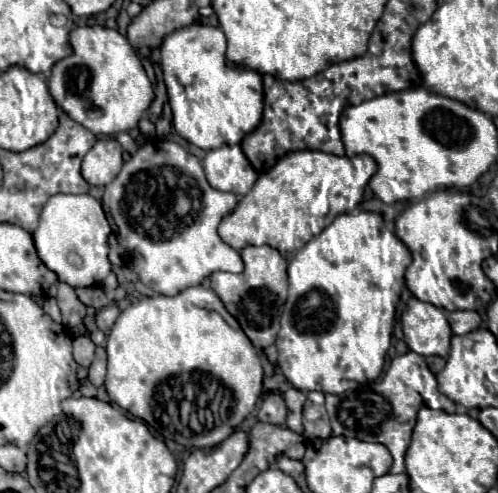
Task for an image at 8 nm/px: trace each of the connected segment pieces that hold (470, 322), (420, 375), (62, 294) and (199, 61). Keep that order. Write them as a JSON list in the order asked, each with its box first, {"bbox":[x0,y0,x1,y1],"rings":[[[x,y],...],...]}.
[{"bbox":[447,311,481,335],"rings":[[[453,311],[447,313],[447,321],[455,335],[465,335],[469,331],[475,331],[481,325],[481,317],[477,311]]]},{"bbox":[325,351,455,474],"rings":[[[409,351],[405,355],[395,357],[381,379],[377,379],[371,385],[359,387],[355,393],[351,393],[351,397],[347,397],[345,393],[343,395],[325,395],[333,433],[343,435],[343,437],[359,437],[363,441],[377,441],[377,443],[385,445],[393,455],[390,470],[393,474],[403,473],[403,469],[405,469],[403,457],[409,447],[417,409],[426,406],[435,410],[447,411],[447,413],[455,411],[455,403],[439,393],[435,375],[427,369],[425,361],[421,361],[421,359],[423,359],[421,355],[415,355],[413,351]]]},{"bbox":[57,283,85,329],"rings":[[[59,283],[57,289],[59,289],[57,291],[57,305],[59,305],[61,315],[63,315],[63,325],[67,329],[77,327],[85,317],[85,305],[77,299],[75,289],[71,285]]]},{"bbox":[161,25,263,151],"rings":[[[191,25],[167,35],[161,45],[161,69],[173,109],[173,127],[185,141],[205,151],[241,143],[263,116],[262,76],[257,71],[227,67],[225,43],[221,29]]]}]

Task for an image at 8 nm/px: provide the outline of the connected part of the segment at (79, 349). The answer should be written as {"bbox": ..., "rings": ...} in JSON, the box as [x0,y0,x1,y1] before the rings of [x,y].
{"bbox":[73,335,95,369],"rings":[[[81,335],[81,337],[73,339],[73,359],[75,359],[77,365],[87,369],[93,361],[93,355],[95,355],[95,345],[89,337]]]}

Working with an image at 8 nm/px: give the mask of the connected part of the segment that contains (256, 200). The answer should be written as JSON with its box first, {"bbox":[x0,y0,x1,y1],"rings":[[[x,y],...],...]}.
{"bbox":[219,149,377,253],"rings":[[[311,149],[287,153],[271,173],[263,173],[257,179],[235,211],[221,221],[219,237],[237,251],[247,245],[271,245],[281,253],[289,253],[313,235],[319,235],[337,215],[353,211],[363,199],[363,189],[375,171],[377,163],[369,155],[355,155],[351,159]]]}

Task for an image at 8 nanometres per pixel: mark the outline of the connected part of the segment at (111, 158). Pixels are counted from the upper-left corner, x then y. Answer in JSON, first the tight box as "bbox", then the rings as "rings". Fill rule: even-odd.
{"bbox":[81,137,123,187],"rings":[[[113,137],[99,139],[83,157],[83,165],[81,165],[83,179],[89,185],[97,185],[97,187],[105,187],[107,183],[111,183],[111,179],[115,179],[119,167],[123,165],[121,153],[123,149]]]}

